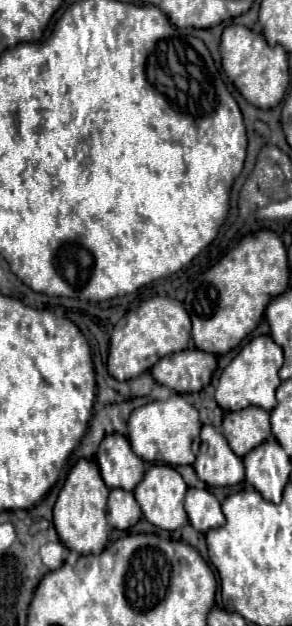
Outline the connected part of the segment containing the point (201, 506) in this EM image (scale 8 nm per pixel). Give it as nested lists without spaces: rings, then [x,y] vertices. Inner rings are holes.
[[[189,489],[185,497],[185,511],[189,515],[189,523],[201,533],[225,523],[219,501],[207,489]]]

